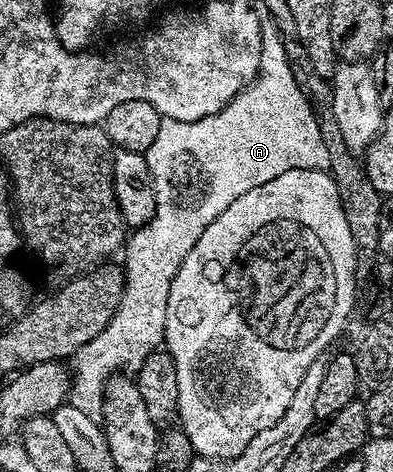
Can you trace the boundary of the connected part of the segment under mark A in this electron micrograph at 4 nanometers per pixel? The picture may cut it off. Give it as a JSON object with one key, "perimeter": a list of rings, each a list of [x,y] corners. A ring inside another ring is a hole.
{"perimeter":[[[270,20],[264,21],[260,30],[261,40],[263,41],[263,51],[260,56],[258,77],[246,90],[236,95],[230,105],[224,107],[223,110],[217,112],[215,115],[211,115],[205,119],[199,119],[196,122],[182,122],[181,120],[169,118],[163,118],[162,121],[160,121],[159,127],[157,128],[157,140],[153,140],[149,151],[151,182],[155,185],[155,215],[153,216],[153,220],[149,220],[149,224],[145,224],[140,230],[134,231],[134,233],[126,239],[125,249],[122,251],[122,254],[124,253],[123,259],[121,259],[123,277],[125,279],[123,295],[121,296],[121,304],[117,308],[113,320],[107,325],[105,332],[101,332],[101,336],[93,336],[93,340],[89,340],[89,344],[85,344],[85,348],[77,348],[75,357],[70,359],[69,362],[70,369],[73,371],[73,381],[69,386],[69,402],[70,405],[76,406],[81,412],[85,412],[86,416],[96,420],[102,419],[103,391],[106,390],[108,381],[112,375],[116,372],[126,371],[123,370],[126,366],[131,369],[131,372],[138,371],[139,365],[144,362],[151,353],[164,345],[163,333],[165,332],[165,312],[169,308],[169,288],[173,288],[173,280],[177,276],[181,264],[185,264],[185,256],[189,256],[189,252],[193,252],[193,244],[197,244],[197,240],[201,240],[201,232],[205,232],[205,228],[209,228],[209,224],[213,224],[213,220],[217,220],[217,216],[221,216],[221,212],[225,212],[225,208],[229,208],[229,204],[233,204],[233,200],[237,200],[237,196],[245,196],[245,192],[253,192],[253,188],[257,188],[261,184],[269,184],[269,180],[281,176],[281,172],[289,172],[297,168],[305,168],[306,170],[327,170],[329,152],[325,152],[325,140],[321,140],[321,132],[317,128],[317,120],[313,116],[313,112],[309,108],[305,96],[301,96],[301,88],[297,88],[297,80],[293,80],[293,68],[289,68],[289,60],[285,56],[285,48],[283,47],[283,38],[280,36],[279,30],[275,27],[274,22]]]}

